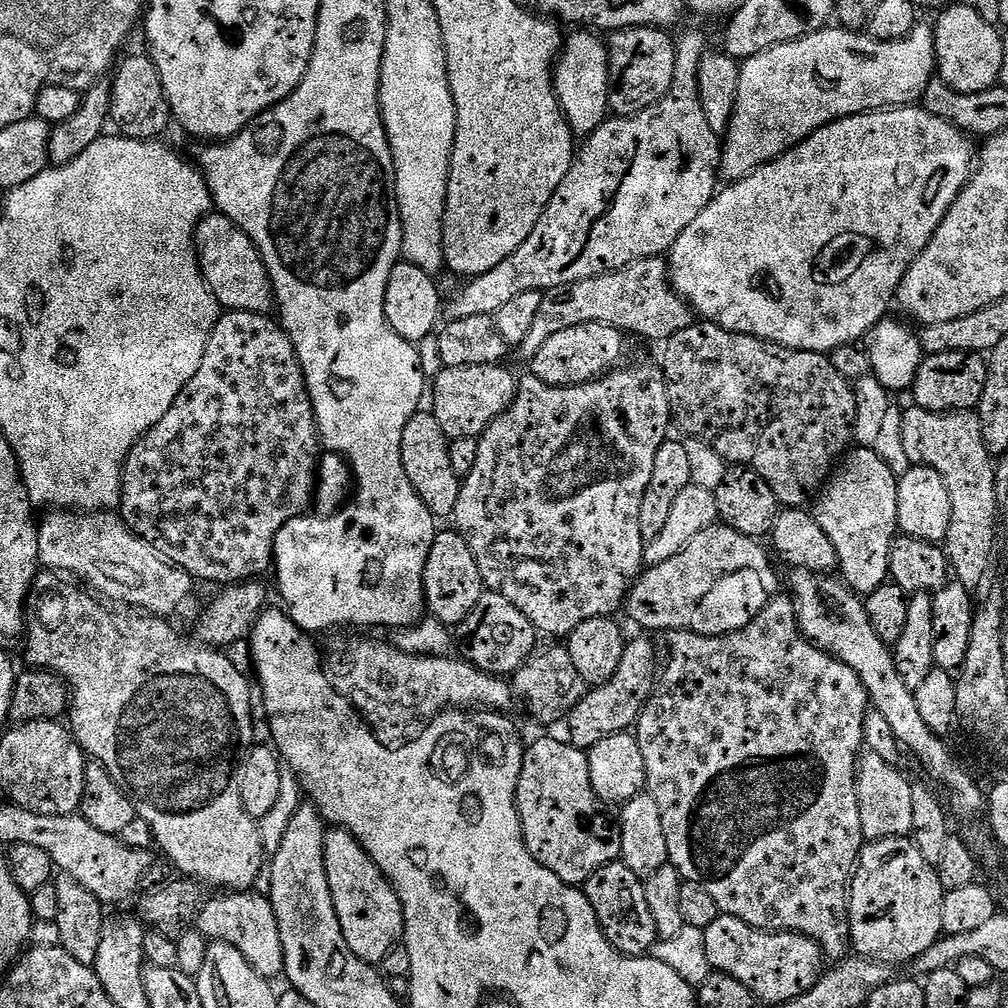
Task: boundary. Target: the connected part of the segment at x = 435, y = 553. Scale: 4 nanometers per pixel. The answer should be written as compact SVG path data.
M455 530L437 531L434 546L430 546L430 554L424 567L424 599L426 608L432 611L429 613L443 624L461 624L472 613L474 606L478 606L485 591L478 562L474 562L474 554L470 554L468 543Z

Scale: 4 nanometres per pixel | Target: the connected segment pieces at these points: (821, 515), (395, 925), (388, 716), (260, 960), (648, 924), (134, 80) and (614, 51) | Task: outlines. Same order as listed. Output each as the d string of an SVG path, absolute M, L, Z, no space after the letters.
M875 447L852 450L839 461L840 469L829 475L815 497L814 515L822 534L834 545L843 583L857 594L867 594L889 579L888 555L898 535L898 477Z
M332 826L325 831L324 861L326 882L330 882L330 894L334 898L334 910L338 914L346 946L354 950L359 960L379 966L393 946L401 943L406 932L402 904L398 902L396 891L364 847L345 828Z
M352 634L349 640L334 641L328 656L326 652L326 671L331 691L352 703L383 744L407 741L418 726L447 708L505 710L512 700L514 704L507 679L481 672L463 658L406 654L387 639L367 640L364 636Z
M232 890L227 894L216 894L220 896L216 896L213 900L205 899L203 901L200 913L196 916L196 923L194 928L201 933L205 937L208 942L217 940L218 942L226 942L230 946L234 946L234 950L238 950L238 954L242 954L242 958L246 958L246 962L250 962L250 966L254 966L254 970L259 976L263 976L265 980L272 982L275 981L275 976L278 978L284 976L284 951L282 950L282 934L278 930L278 918L274 914L274 906L272 905L271 899L269 897L263 896L262 894L258 894L254 890Z
M623 862L607 864L602 870L594 870L590 878L582 886L584 896L594 906L594 914L604 931L606 939L615 944L624 956L642 956L652 951L656 943L656 926L650 914L649 903L646 902L645 881L634 870L630 870Z
M130 54L115 65L116 77L110 80L112 86L112 105L110 120L115 131L132 140L154 140L163 137L168 124L173 123L172 108L168 105L166 94L162 90L162 78L154 66L152 57L147 54L134 54L130 64Z
M625 28L613 35L616 37L612 44L610 40L606 52L610 73L608 108L616 111L613 113L617 117L635 116L659 105L672 88L676 44L668 35L662 28Z

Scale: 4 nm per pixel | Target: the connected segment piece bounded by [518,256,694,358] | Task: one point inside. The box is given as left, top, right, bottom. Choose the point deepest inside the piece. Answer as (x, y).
(639, 298)

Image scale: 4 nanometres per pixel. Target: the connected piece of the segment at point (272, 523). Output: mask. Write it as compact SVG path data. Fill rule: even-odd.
M225 311L217 320L214 330L210 334L210 338L206 342L206 350L202 354L202 362L198 366L198 370L194 374L194 378L190 378L190 382L186 382L186 386L178 394L178 398L174 398L174 406L170 406L170 410L166 410L166 414L158 423L153 426L149 432L146 432L143 438L130 450L130 454L124 463L124 475L120 482L120 507L118 509L119 515L122 517L128 529L133 532L138 538L142 538L150 546L154 546L154 550L159 556L163 556L175 566L181 568L189 576L195 578L197 581L209 580L215 586L227 586L230 584L239 584L246 580L263 577L264 571L273 567L274 561L272 559L272 547L276 541L278 530L282 530L282 526L286 526L286 522L290 522L295 516L303 516L309 511L310 505L313 503L313 491L317 479L317 461L318 461L318 433L316 431L316 415L312 409L312 400L308 397L308 388L304 385L304 375L300 369L300 363L296 357L294 346L290 342L288 335L285 334L283 328L275 319L269 318L267 315L259 312L230 312Z

